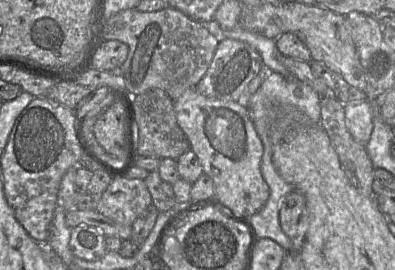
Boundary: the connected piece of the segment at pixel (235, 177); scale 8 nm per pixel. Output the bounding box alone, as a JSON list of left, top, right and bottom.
[174,88,270,218]

